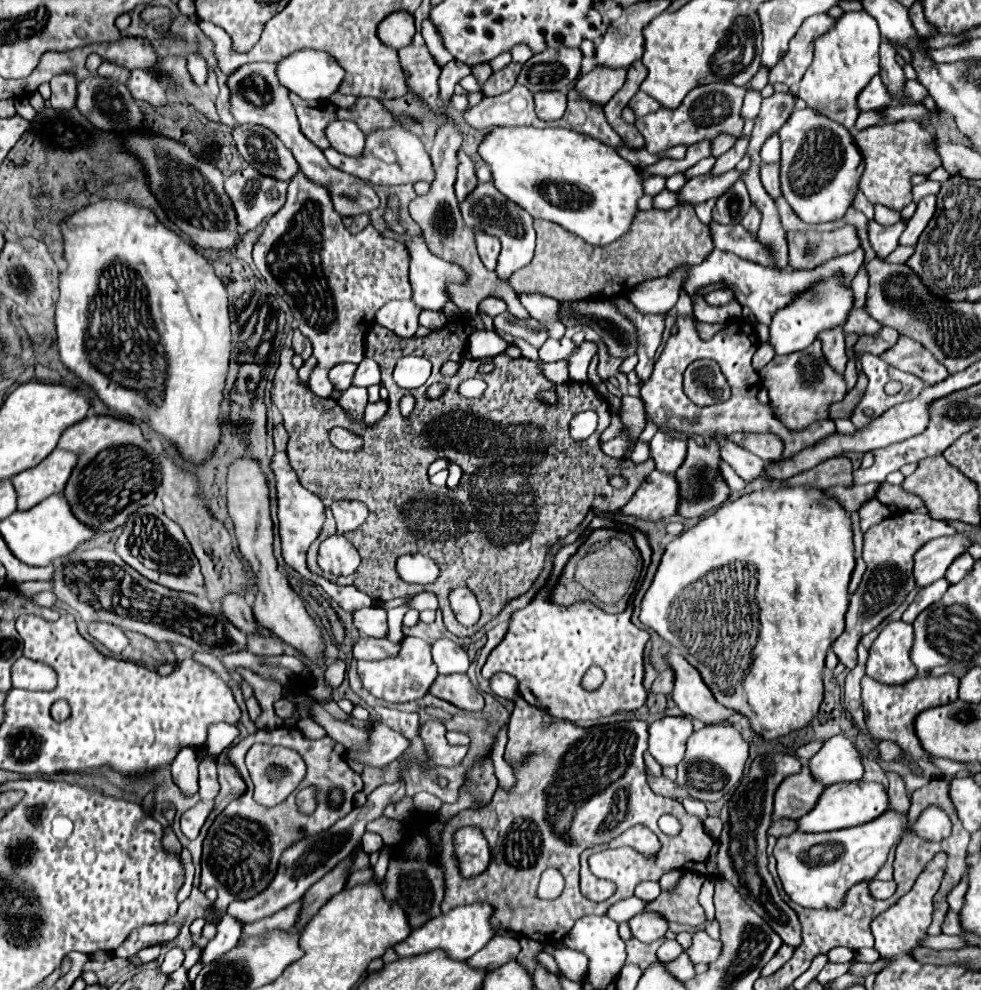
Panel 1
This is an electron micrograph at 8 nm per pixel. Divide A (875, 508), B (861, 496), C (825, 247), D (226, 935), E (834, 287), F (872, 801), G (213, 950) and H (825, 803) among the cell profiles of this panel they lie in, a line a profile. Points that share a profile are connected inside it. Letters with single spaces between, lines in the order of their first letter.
A
B
C
D G
E
F H

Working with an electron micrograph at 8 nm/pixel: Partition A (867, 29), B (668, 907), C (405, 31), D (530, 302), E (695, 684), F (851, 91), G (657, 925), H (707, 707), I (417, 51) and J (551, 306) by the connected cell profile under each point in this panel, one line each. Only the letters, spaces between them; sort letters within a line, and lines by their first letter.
A F
B
C
D J
E H
G
I

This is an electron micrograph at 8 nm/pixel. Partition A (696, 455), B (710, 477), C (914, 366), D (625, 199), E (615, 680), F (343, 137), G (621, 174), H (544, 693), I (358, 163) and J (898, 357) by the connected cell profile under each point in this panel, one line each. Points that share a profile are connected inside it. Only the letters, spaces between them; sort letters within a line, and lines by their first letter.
A B
C J
D G
E H
F
I

